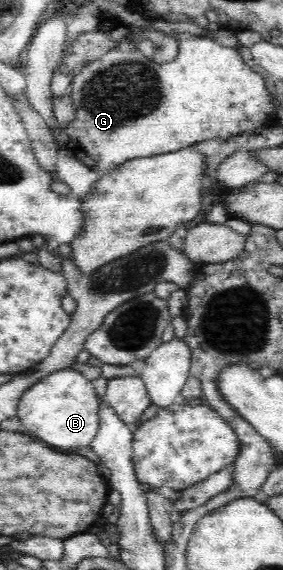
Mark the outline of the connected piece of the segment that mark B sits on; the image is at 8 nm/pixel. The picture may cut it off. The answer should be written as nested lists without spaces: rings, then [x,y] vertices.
[[[73,369],[56,371],[26,387],[19,397],[16,416],[34,438],[60,451],[91,446],[100,429],[99,398],[92,380]]]

